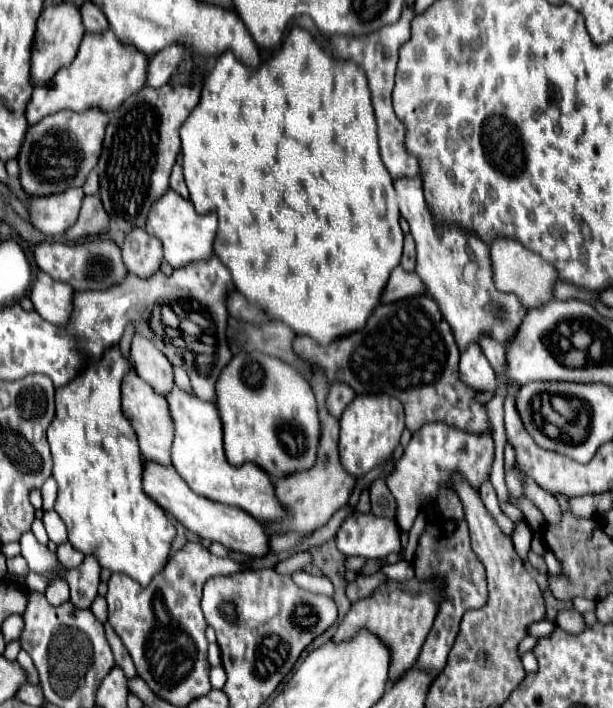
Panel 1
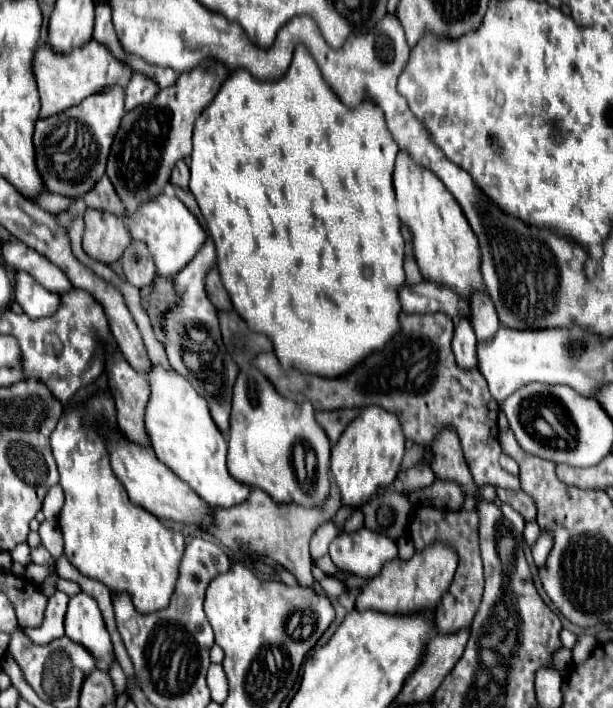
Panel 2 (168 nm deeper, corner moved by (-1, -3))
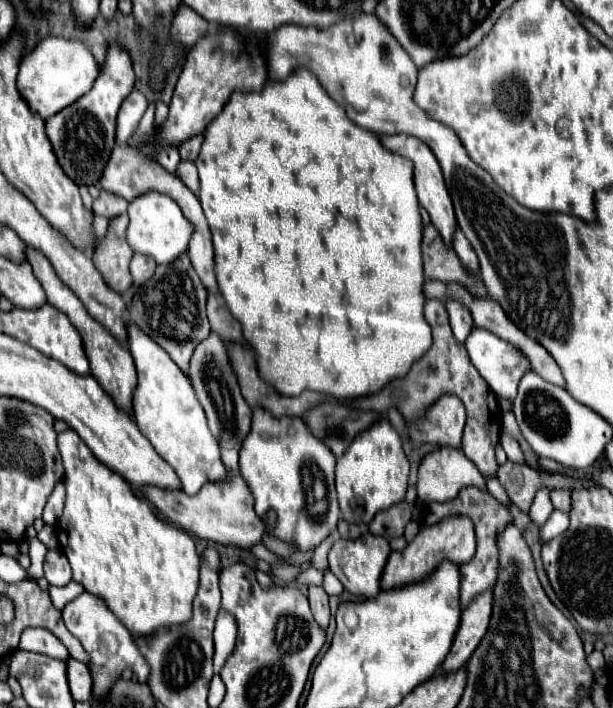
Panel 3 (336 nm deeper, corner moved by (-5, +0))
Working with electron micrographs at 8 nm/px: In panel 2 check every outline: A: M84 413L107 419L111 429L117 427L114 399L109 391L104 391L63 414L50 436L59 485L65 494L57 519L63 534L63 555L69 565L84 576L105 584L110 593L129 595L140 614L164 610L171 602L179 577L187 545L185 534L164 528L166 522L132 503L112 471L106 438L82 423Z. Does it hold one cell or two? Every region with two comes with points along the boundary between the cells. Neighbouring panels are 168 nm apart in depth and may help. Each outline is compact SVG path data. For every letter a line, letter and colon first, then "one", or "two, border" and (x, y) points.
A: one

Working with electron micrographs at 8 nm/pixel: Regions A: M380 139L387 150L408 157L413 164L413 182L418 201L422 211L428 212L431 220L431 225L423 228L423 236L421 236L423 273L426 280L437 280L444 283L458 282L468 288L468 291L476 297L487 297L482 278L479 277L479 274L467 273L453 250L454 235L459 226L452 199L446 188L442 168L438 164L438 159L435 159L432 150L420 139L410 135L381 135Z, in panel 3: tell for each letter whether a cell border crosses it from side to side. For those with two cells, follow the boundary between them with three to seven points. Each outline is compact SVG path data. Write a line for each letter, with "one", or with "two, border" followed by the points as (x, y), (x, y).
A: two, border (431, 223), (441, 241), (448, 248), (452, 249)

